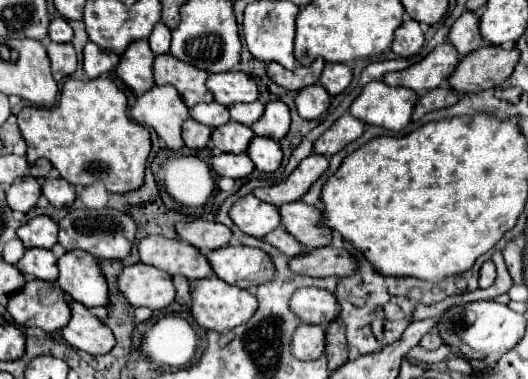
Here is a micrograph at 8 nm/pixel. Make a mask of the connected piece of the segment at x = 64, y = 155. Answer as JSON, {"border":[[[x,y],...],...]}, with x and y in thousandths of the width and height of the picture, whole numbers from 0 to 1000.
{"border":[[[129,208],[117,230],[117,256],[102,282],[45,282],[34,303],[34,335],[53,377],[53,425],[64,435],[76,414],[91,420],[117,472],[136,488],[193,483],[212,509],[242,509],[273,483],[277,425],[288,393],[284,351],[239,303],[239,251],[208,208]]]}

